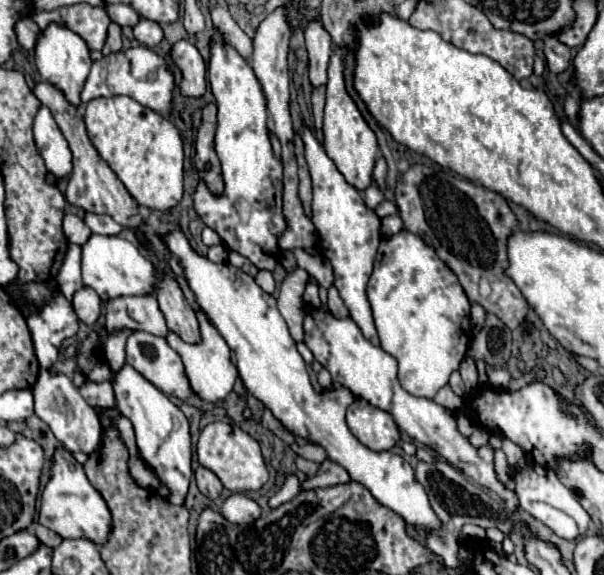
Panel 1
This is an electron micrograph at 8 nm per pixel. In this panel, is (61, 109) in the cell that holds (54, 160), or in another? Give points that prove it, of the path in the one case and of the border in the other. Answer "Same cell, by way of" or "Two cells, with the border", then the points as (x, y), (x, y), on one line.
Two cells, with the border (42, 106), (50, 109), (60, 131), (64, 134), (72, 150), (73, 171), (69, 179)

